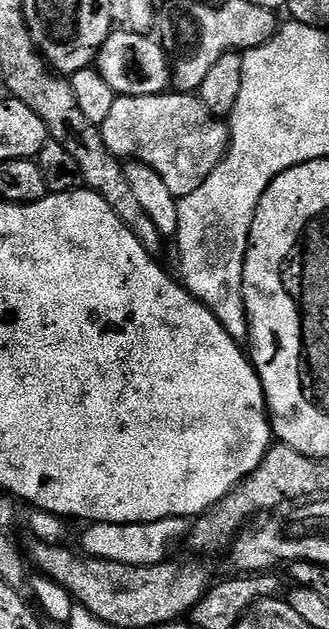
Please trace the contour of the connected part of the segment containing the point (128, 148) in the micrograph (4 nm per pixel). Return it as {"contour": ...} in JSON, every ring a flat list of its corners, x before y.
{"contour":[[175,90,158,96,117,96,106,122,98,127,113,156,124,162,135,157,150,166,178,198,194,194,228,153,227,123,209,114,195,95]]}

